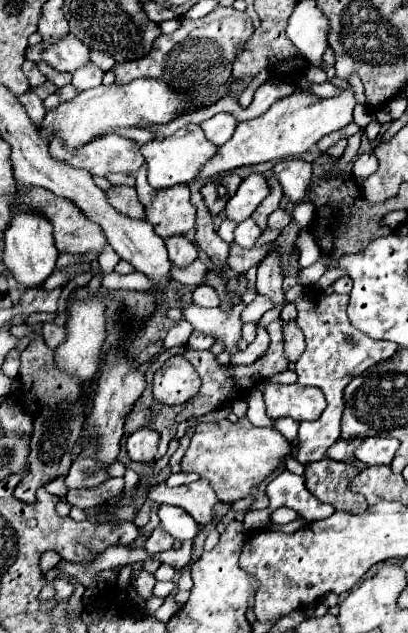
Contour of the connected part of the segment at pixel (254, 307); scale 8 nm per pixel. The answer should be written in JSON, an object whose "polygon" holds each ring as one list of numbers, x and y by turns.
{"polygon":[[257,295,257,297,243,309,241,321,243,321,243,323,247,323,247,321,257,323,265,311,273,309,273,305,275,305,275,303,271,303,271,299,267,299,265,295]]}

